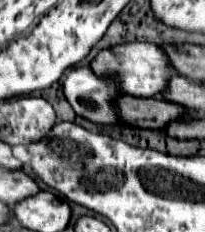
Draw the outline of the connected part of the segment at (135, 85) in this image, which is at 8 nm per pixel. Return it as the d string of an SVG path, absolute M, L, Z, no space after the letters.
M125 43L111 49L101 51L91 63L97 75L115 75L119 79L121 91L135 97L161 97L169 87L169 79L173 77L173 65L165 51L153 43Z

